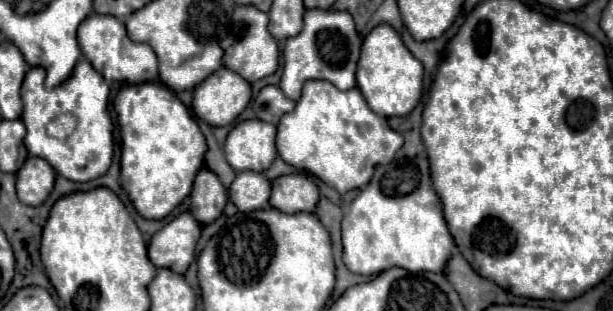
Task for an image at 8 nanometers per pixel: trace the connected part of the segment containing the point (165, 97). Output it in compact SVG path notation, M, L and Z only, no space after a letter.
M157 82L131 84L119 90L113 100L119 126L121 126L121 186L129 194L135 210L149 220L163 220L169 216L189 194L195 180L195 172L203 168L203 156L207 152L205 136L199 132L199 126L187 106L171 92L167 86Z

